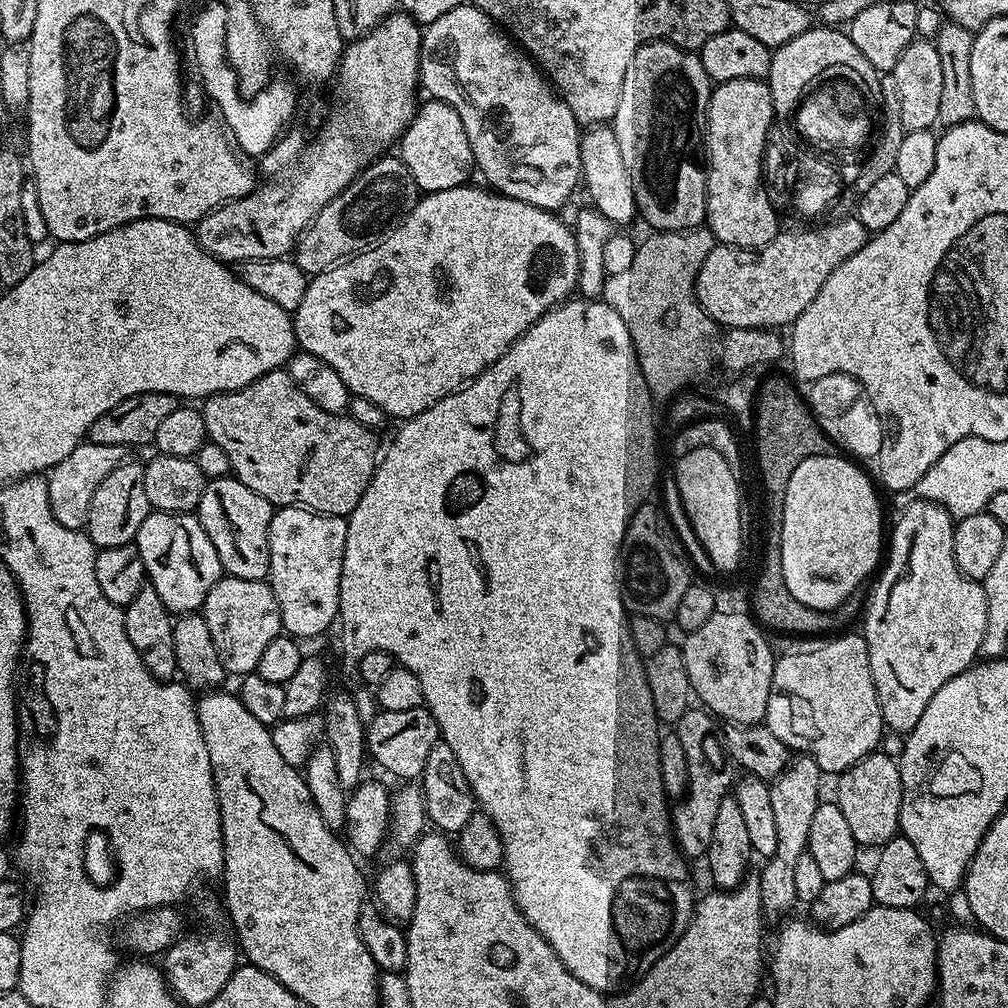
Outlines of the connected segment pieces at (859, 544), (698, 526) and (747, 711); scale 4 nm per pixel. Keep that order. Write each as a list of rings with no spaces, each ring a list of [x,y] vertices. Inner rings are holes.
[[[836,455],[810,456],[796,465],[786,486],[784,510],[779,517],[782,576],[786,589],[798,598],[798,602],[818,612],[838,607],[855,588],[861,587],[865,583],[863,580],[877,571],[886,544],[886,524],[884,528],[880,500],[876,497],[877,485],[868,481],[867,474],[863,472],[865,469],[859,463]]]
[[[696,449],[679,457],[676,468],[676,488],[680,491],[680,504],[688,515],[688,524],[704,547],[708,560],[724,572],[732,572],[740,564],[744,552],[744,524],[740,521],[740,484],[731,472],[726,458],[713,449]]]
[[[716,612],[706,626],[683,637],[682,649],[691,691],[713,717],[721,716],[728,724],[763,721],[776,665],[772,648],[763,634],[761,625],[751,615]]]

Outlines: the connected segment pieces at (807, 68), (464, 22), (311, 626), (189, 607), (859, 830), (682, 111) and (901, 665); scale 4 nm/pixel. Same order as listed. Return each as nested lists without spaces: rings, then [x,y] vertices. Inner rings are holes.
[[[813,26],[808,31],[798,34],[794,42],[786,42],[775,49],[770,62],[770,74],[766,81],[772,95],[772,106],[777,113],[795,108],[803,99],[804,84],[808,79],[816,76],[820,69],[833,66],[846,66],[853,78],[863,81],[869,90],[879,89],[881,73],[877,72],[866,58],[862,58],[862,50],[854,46],[847,31],[836,26]]]
[[[465,2],[462,6],[454,6],[454,10],[446,10],[446,14],[442,14],[442,18],[434,18],[434,22],[430,22],[423,29],[420,37],[420,83],[419,87],[428,91],[427,95],[433,100],[441,100],[450,106],[454,106],[454,110],[458,110],[458,118],[462,118],[462,126],[466,126],[466,138],[470,138],[470,150],[472,151],[472,162],[477,173],[484,175],[483,183],[489,189],[495,190],[501,196],[514,198],[516,201],[526,202],[528,205],[538,206],[539,209],[548,211],[559,211],[571,196],[572,191],[581,183],[580,170],[580,138],[582,135],[582,126],[574,118],[574,114],[570,114],[570,106],[566,106],[566,102],[556,94],[556,89],[548,83],[543,72],[540,71],[535,60],[524,51],[523,48],[517,46],[501,29],[496,21],[489,18],[488,15],[476,7],[475,3]]]
[[[277,507],[273,511],[268,535],[270,566],[267,582],[274,590],[274,598],[278,598],[280,627],[287,635],[304,641],[322,635],[331,624],[333,627],[337,623],[347,529],[345,517],[325,516],[311,508]]]
[[[149,511],[134,541],[144,563],[147,583],[158,590],[158,598],[173,614],[196,614],[206,602],[206,594],[222,578],[218,550],[200,525],[200,517],[186,512]]]
[[[884,750],[871,752],[866,758],[862,758],[855,766],[839,773],[836,784],[835,804],[842,810],[846,823],[850,826],[850,834],[854,834],[857,845],[864,844],[871,850],[879,849],[886,842],[890,842],[900,832],[900,811],[902,810],[902,778],[900,766],[895,759],[892,760],[884,753]]]
[[[653,42],[651,44],[644,44],[641,48],[634,54],[634,58],[630,58],[630,66],[626,66],[626,78],[622,78],[622,94],[618,98],[618,110],[616,111],[616,117],[610,122],[610,127],[612,128],[614,134],[617,135],[619,153],[622,154],[623,165],[626,166],[626,173],[629,174],[630,183],[633,186],[634,198],[636,199],[636,210],[639,219],[645,220],[649,224],[649,229],[655,230],[657,232],[682,232],[689,228],[698,228],[705,223],[706,217],[708,215],[708,173],[706,171],[705,161],[702,159],[700,161],[700,154],[702,158],[702,153],[706,148],[706,125],[708,123],[708,99],[712,96],[712,89],[714,87],[713,81],[708,79],[706,70],[702,66],[699,55],[695,51],[689,50],[687,48],[680,48],[676,44],[670,44],[667,42]]]
[[[908,502],[896,525],[891,525],[884,573],[882,568],[875,577],[876,585],[872,592],[870,588],[862,612],[862,635],[868,644],[884,727],[899,734],[912,732],[930,706],[930,698],[950,678],[977,663],[982,634],[986,634],[984,586],[958,570],[958,562],[954,562],[955,529],[954,518],[941,504]]]

